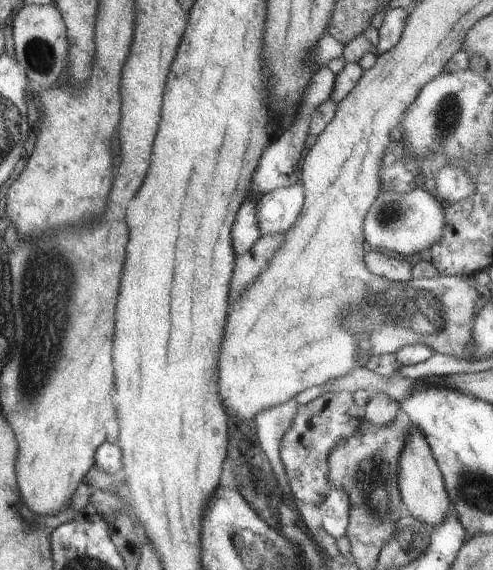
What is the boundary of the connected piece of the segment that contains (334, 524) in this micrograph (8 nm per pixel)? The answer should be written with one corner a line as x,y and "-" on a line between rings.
331,488
329,495
325,496
319,507
321,527
331,537
337,540
345,535
348,523
349,497
343,489

